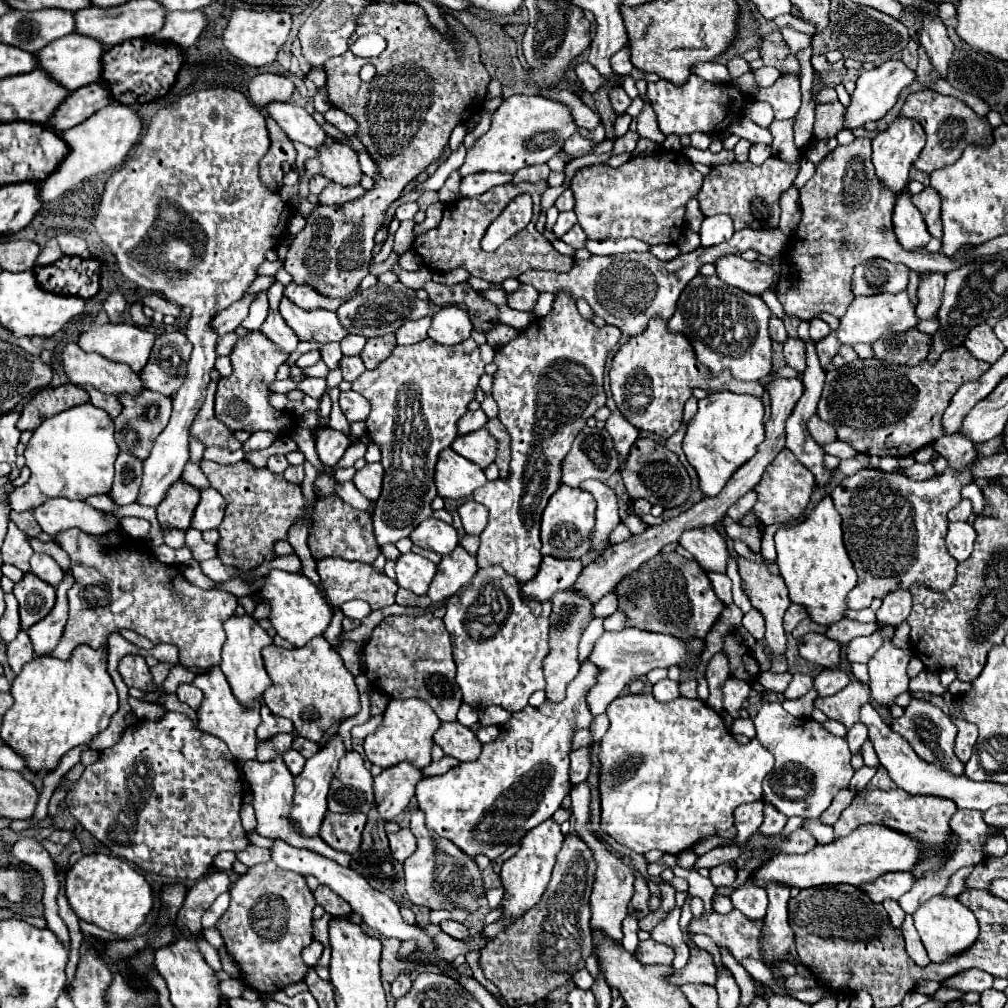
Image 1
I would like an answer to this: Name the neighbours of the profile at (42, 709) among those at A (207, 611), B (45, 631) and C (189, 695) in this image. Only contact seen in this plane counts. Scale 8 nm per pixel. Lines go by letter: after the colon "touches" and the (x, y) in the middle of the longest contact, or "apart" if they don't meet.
A: touches (77, 647)
B: touches (43, 655)
C: apart

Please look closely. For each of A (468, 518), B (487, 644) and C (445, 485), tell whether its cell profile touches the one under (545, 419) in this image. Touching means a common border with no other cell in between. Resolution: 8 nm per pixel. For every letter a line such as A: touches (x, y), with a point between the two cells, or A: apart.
A: touches (487, 512)
B: touches (503, 570)
C: touches (478, 488)

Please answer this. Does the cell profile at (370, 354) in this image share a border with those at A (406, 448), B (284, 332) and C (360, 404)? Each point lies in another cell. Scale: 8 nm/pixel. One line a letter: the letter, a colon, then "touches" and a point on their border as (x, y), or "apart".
A: touches (383, 360)
B: apart
C: apart

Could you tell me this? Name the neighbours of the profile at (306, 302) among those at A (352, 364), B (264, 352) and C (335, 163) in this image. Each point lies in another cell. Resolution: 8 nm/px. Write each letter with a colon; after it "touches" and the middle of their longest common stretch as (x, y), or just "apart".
A: apart
B: apart
C: apart

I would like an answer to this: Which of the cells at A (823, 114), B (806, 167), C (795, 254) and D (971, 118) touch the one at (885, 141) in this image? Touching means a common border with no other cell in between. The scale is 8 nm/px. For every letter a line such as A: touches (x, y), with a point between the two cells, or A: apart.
A: apart
B: apart
C: touches (875, 169)
D: touches (923, 130)

